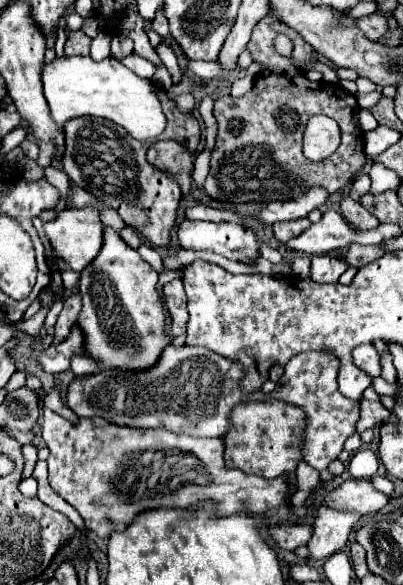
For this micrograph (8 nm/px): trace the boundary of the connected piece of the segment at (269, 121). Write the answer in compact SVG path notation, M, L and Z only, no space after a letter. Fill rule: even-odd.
M270 16L262 18L254 26L248 52L252 54L254 62L264 66L264 72L254 78L254 86L242 98L226 96L214 102L218 138L212 150L206 194L218 202L244 204L296 198L317 185L325 188L329 194L339 191L366 162L364 140L356 128L356 98L340 84L312 82L304 72L306 62L316 62L312 46L308 46L292 28ZM276 34L286 34L294 42L292 58L282 58L276 54L272 44ZM314 114L326 114L334 118L342 132L342 142L336 154L322 162L312 162L302 154L302 134L308 118Z

